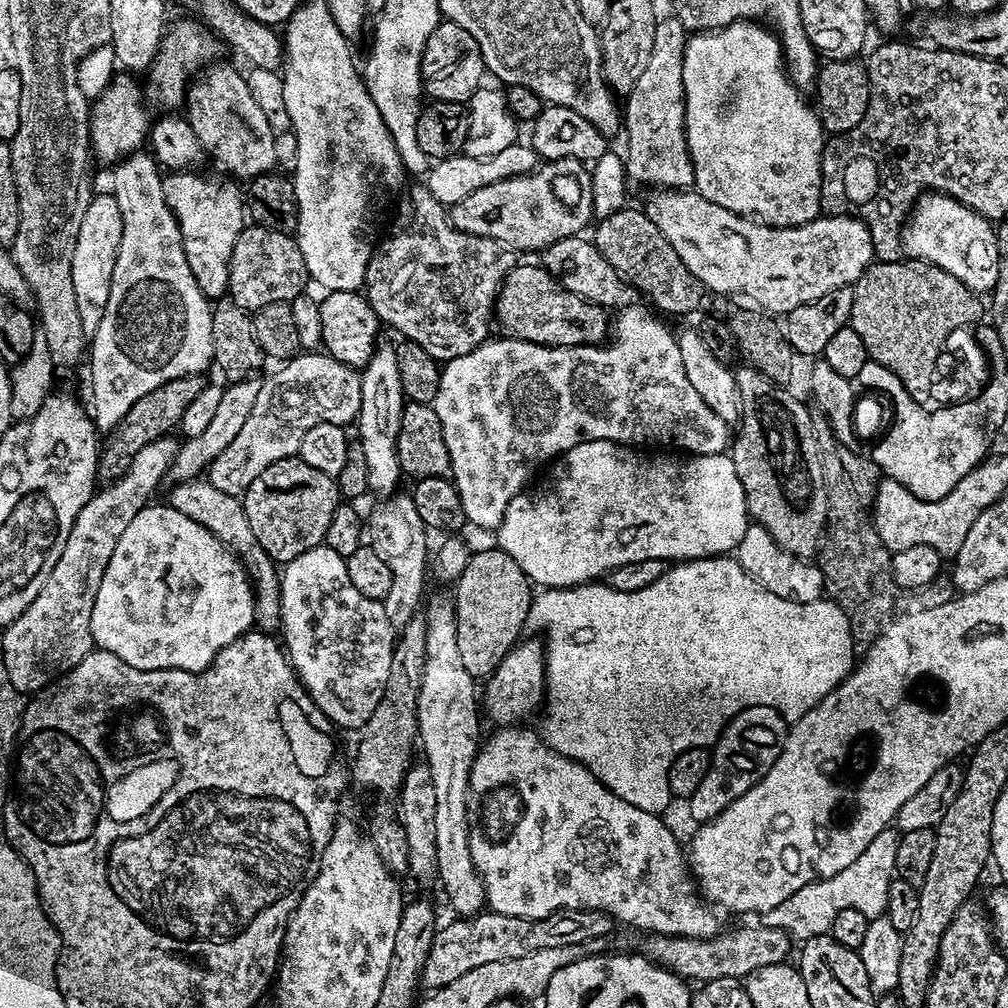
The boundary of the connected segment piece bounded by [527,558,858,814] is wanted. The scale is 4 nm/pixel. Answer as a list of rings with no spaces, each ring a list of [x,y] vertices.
[[[709,558],[707,560],[685,560],[676,562],[669,567],[658,582],[645,586],[643,590],[623,592],[614,590],[607,582],[589,582],[578,584],[575,588],[546,588],[537,591],[532,598],[528,611],[527,627],[536,632],[544,632],[544,732],[542,738],[558,754],[562,754],[577,762],[594,778],[598,778],[622,802],[630,802],[630,806],[638,806],[638,810],[664,814],[668,803],[674,797],[670,790],[670,766],[682,750],[691,748],[708,748],[715,745],[724,727],[742,710],[750,706],[770,706],[778,710],[780,715],[789,722],[801,720],[806,713],[814,710],[826,694],[830,694],[847,676],[852,673],[858,652],[854,647],[850,622],[846,614],[835,601],[821,598],[814,602],[790,602],[786,598],[778,598],[778,594],[770,594],[766,586],[762,586],[735,558]]]

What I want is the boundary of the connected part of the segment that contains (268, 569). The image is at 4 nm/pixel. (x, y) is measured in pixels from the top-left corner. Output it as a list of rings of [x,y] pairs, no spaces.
[[[197,478],[171,485],[172,493],[166,496],[167,503],[172,505],[178,514],[186,514],[186,518],[194,518],[198,526],[206,526],[218,542],[227,546],[228,551],[240,558],[241,564],[248,571],[252,581],[252,590],[256,594],[256,623],[259,631],[269,634],[280,628],[280,572],[277,565],[262,550],[258,538],[254,538],[254,530],[250,530],[250,518],[244,513],[244,501],[239,496],[225,494],[218,490],[206,478]]]

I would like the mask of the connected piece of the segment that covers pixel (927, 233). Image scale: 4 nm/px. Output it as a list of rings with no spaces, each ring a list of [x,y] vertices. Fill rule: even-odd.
[[[927,191],[912,204],[903,222],[903,255],[938,266],[966,285],[971,285],[972,279],[983,272],[992,278],[998,274],[998,242],[993,221],[941,192]]]

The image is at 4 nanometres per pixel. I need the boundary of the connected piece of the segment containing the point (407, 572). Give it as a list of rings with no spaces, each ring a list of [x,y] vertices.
[[[400,490],[395,494],[385,495],[381,500],[384,501],[366,516],[366,536],[370,546],[390,570],[390,594],[386,594],[382,603],[390,626],[394,630],[401,630],[418,616],[416,610],[420,606],[420,595],[424,592],[424,568],[426,572],[426,565],[430,560],[430,532],[425,528],[422,518],[418,518],[414,498],[407,491]]]

